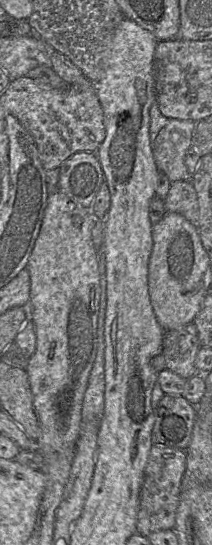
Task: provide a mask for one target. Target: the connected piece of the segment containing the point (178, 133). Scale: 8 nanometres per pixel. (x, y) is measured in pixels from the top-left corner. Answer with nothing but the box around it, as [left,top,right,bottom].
[149,101,196,183]

